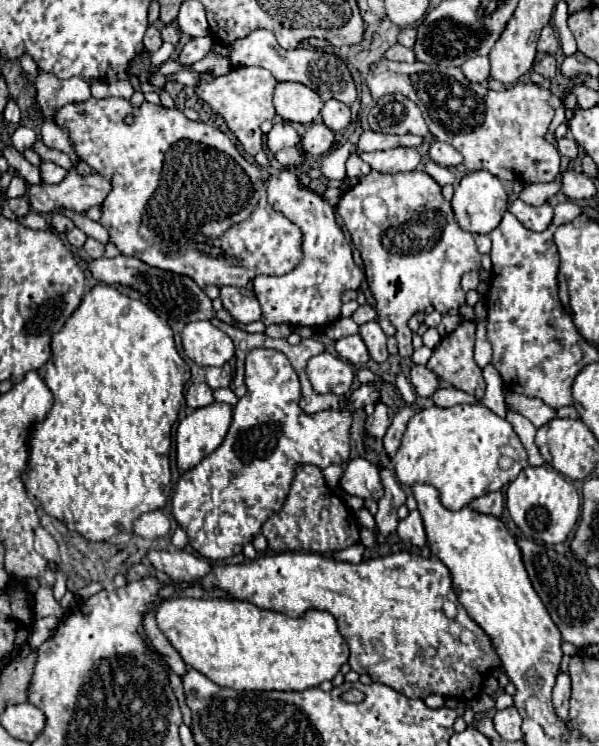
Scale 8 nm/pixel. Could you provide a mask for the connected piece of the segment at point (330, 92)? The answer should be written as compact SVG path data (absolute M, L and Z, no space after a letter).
M257 30L251 32L249 36L245 36L245 40L233 40L233 44L229 46L229 58L233 66L261 66L267 68L275 80L283 82L283 80L291 80L291 82L301 82L305 86L309 86L311 90L315 90L321 100L339 100L345 104L355 102L357 98L357 90L353 84L353 78L347 70L347 66L343 62L339 62L339 58L335 54L327 54L323 50L283 50L277 44L277 38L273 36L273 32L269 30Z

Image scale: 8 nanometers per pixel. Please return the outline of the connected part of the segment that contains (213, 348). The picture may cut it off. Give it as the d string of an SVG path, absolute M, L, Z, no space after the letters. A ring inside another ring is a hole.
M209 320L189 322L181 332L185 354L197 366L223 366L233 358L233 340L215 328Z

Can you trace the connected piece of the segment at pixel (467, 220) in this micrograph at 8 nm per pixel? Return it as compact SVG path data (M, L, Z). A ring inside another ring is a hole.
M477 170L477 172L465 174L461 178L459 186L455 188L455 196L451 200L451 206L453 206L453 214L459 222L459 226L471 234L489 234L491 230L495 230L501 222L501 216L509 208L507 194L505 194L499 178L495 178L487 170Z

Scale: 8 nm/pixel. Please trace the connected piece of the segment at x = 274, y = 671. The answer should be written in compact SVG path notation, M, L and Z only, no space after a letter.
M167 598L157 606L157 626L167 636L171 646L181 654L183 662L219 686L235 690L307 690L323 680L333 680L339 668L349 658L349 646L337 630L337 622L329 612L309 610L301 618L291 618L281 612L257 608L247 600L231 598Z

